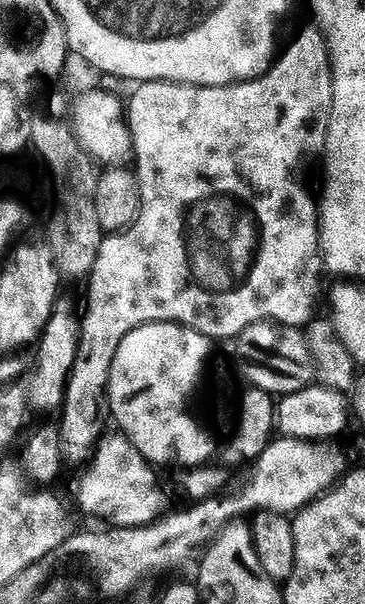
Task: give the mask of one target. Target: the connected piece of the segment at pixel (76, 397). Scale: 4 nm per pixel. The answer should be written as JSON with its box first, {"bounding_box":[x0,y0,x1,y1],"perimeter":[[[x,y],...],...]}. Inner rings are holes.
{"bounding_box":[58,23,334,466],"perimeter":[[[309,23],[296,38],[288,45],[288,50],[281,52],[276,60],[272,62],[270,68],[260,77],[255,77],[249,81],[242,83],[234,83],[233,85],[223,85],[222,87],[202,87],[201,85],[183,85],[182,83],[174,83],[173,81],[145,81],[137,84],[136,89],[132,93],[132,98],[126,101],[126,116],[128,118],[128,130],[132,133],[132,151],[134,154],[134,172],[136,181],[140,184],[140,210],[134,219],[134,223],[129,229],[124,229],[120,233],[110,233],[104,238],[104,242],[100,244],[98,251],[98,259],[92,268],[92,274],[86,278],[86,286],[88,285],[88,306],[83,306],[82,320],[80,322],[80,342],[78,343],[78,357],[74,359],[74,371],[70,371],[68,376],[68,387],[64,396],[64,408],[59,414],[58,432],[60,434],[60,449],[64,453],[65,462],[70,466],[83,466],[85,462],[91,458],[96,452],[96,446],[100,444],[101,437],[105,436],[106,430],[110,425],[110,410],[108,408],[108,380],[110,379],[110,367],[114,367],[114,355],[118,351],[118,347],[122,347],[122,339],[126,339],[126,335],[130,335],[130,331],[134,331],[143,325],[153,325],[159,321],[169,321],[172,325],[185,325],[188,329],[198,331],[202,335],[219,339],[219,337],[239,338],[241,333],[246,332],[250,327],[255,325],[263,325],[271,323],[273,325],[287,325],[289,329],[303,330],[317,316],[316,308],[320,305],[320,280],[326,277],[324,268],[324,253],[320,250],[320,242],[322,234],[320,232],[320,207],[317,198],[312,198],[312,193],[308,190],[308,185],[304,182],[304,164],[307,163],[308,157],[323,154],[324,142],[328,140],[328,120],[332,114],[332,104],[334,103],[334,83],[332,82],[332,60],[328,54],[328,40],[324,37],[324,32],[315,24]]]}

